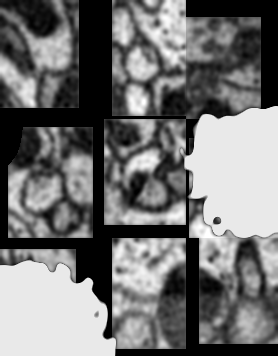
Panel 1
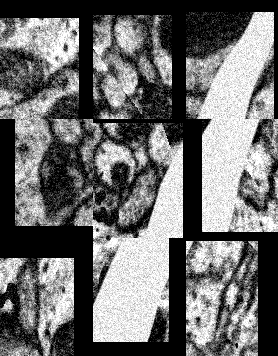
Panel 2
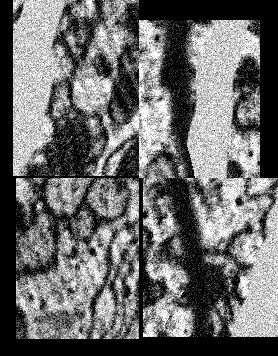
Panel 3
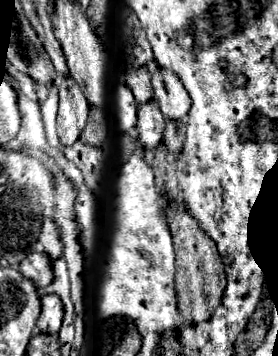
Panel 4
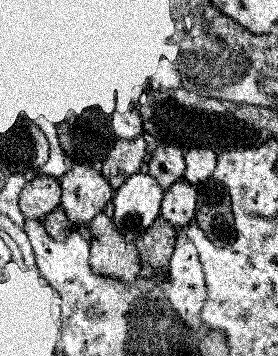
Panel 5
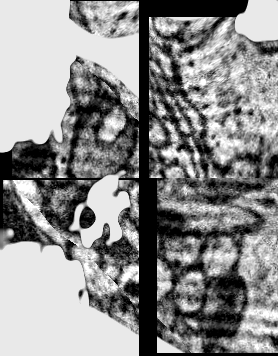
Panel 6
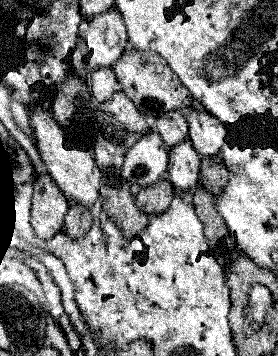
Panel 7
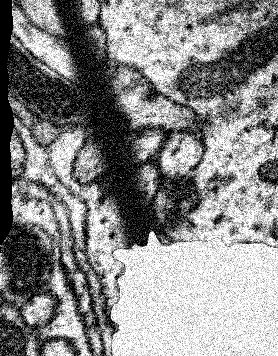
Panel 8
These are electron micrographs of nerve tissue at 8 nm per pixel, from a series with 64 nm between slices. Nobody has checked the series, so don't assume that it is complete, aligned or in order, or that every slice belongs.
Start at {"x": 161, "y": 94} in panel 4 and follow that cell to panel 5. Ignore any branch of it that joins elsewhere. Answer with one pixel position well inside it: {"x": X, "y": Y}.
{"x": 201, "y": 163}

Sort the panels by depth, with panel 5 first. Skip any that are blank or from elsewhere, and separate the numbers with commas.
5, 3, 1, 2, 6, 8, 7, 4

